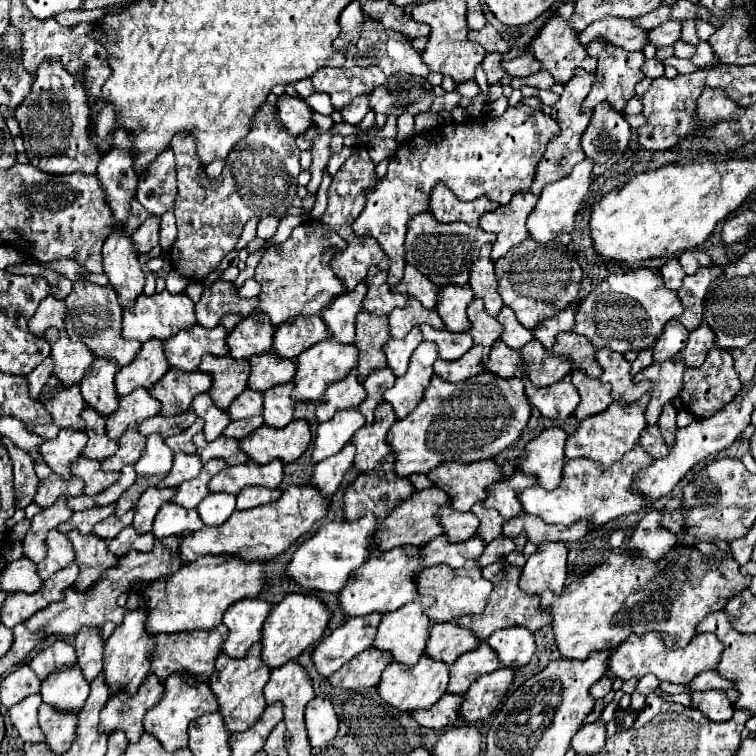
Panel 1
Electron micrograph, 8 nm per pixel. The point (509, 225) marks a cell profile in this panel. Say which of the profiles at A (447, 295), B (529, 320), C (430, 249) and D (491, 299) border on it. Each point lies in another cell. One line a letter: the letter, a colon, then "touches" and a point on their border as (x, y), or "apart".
A: apart
B: touches (510, 248)
C: touches (488, 233)
D: touches (489, 254)

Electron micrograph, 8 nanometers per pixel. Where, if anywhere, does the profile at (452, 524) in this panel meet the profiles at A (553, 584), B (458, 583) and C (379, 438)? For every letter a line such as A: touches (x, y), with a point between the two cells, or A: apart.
A: apart
B: apart
C: apart

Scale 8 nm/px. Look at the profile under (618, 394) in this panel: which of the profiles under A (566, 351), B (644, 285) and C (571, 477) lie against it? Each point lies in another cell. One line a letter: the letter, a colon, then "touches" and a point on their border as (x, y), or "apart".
A: touches (598, 364)
B: touches (611, 350)
C: apart

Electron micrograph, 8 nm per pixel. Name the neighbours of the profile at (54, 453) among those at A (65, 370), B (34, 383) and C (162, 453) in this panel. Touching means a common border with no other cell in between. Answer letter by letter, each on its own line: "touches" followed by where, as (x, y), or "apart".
A: apart
B: apart
C: apart

